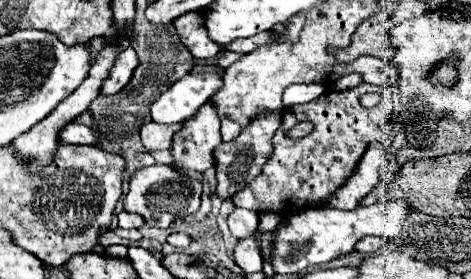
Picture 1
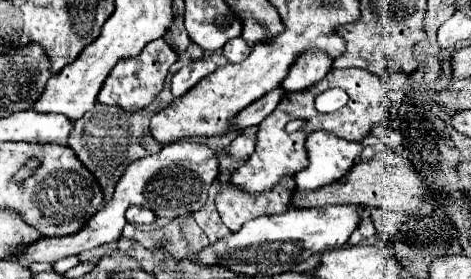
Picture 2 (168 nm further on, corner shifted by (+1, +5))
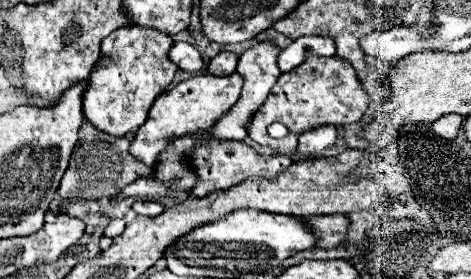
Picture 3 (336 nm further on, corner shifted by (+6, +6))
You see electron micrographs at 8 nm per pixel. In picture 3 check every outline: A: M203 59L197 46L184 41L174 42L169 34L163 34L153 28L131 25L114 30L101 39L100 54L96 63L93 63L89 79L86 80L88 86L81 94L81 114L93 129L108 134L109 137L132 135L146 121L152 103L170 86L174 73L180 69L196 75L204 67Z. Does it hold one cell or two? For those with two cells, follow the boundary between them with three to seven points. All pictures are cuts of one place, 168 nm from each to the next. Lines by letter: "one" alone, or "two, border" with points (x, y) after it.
A: two, border (174, 42), (167, 52), (167, 57), (179, 68)

